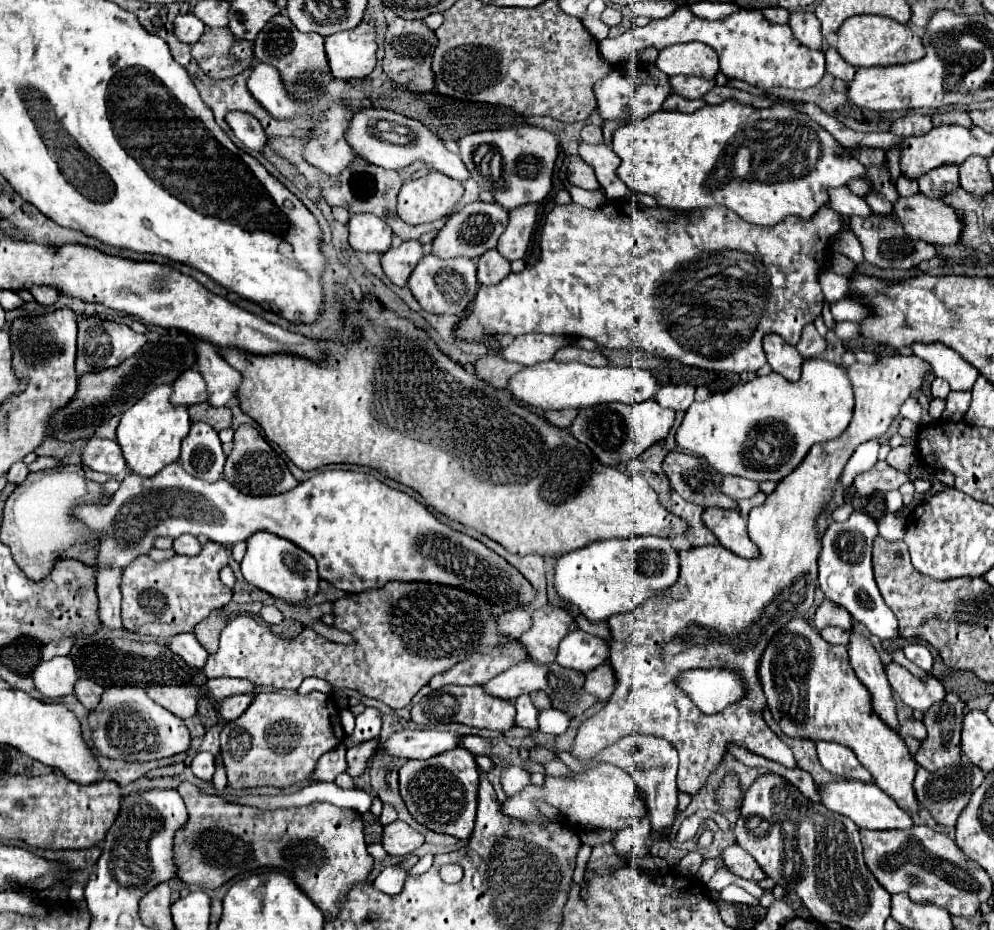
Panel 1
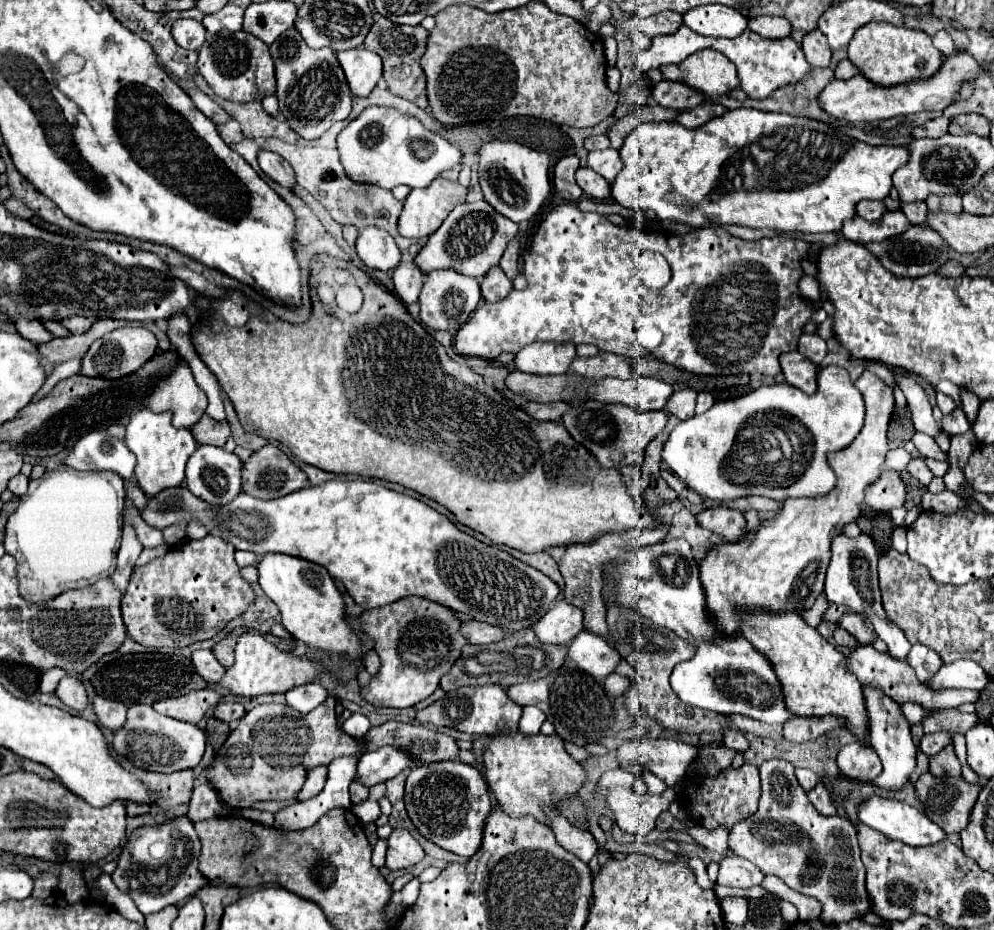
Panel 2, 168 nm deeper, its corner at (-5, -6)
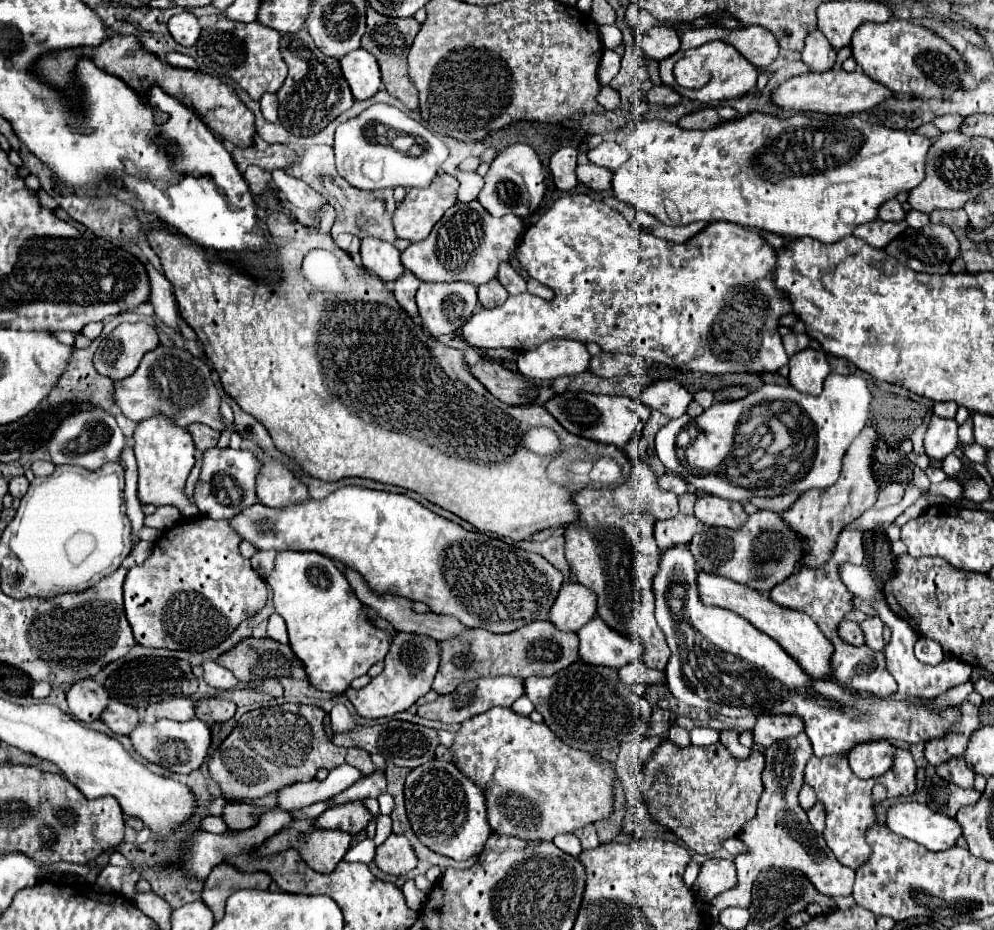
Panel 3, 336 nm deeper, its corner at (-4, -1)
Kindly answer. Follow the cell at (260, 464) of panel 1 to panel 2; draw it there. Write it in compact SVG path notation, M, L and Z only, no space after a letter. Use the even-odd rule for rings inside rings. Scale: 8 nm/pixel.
M273 444L251 454L241 472L243 492L259 500L287 496L307 486L307 476Z

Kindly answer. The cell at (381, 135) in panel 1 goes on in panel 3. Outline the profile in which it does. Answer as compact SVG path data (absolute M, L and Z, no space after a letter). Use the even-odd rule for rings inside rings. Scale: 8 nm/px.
M376 103L358 117L338 125L334 151L338 173L358 189L384 189L398 185L406 189L426 187L448 157L448 147L440 135L434 135L400 109L384 103ZM404 139L406 143L402 143Z

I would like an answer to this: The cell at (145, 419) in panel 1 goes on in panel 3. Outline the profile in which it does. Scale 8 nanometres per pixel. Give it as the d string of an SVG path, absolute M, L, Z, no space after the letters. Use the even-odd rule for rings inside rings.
M158 415L138 423L134 431L134 453L138 459L138 499L142 505L174 505L182 511L188 497L184 495L186 479L196 461L196 447L186 429L174 425L168 417Z

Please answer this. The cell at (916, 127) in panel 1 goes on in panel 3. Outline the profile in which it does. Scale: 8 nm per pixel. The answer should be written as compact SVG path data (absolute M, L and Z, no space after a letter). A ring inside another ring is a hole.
M944 115L944 117L936 117L932 123L936 127L940 127L942 131L960 131L962 121L964 121L964 117L960 117L960 115Z

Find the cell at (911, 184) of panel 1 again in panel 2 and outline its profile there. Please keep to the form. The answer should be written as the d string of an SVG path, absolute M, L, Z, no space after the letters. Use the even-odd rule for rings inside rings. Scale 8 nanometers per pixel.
M901 202L901 210L905 212L905 216L909 218L911 224L921 226L925 224L925 214L927 214L927 206L925 202Z

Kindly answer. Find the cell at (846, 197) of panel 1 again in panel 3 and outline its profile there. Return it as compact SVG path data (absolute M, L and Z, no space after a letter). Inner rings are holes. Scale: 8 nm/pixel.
M894 199L894 201L886 201L886 205L882 205L878 217L882 221L902 221L906 217L906 213L904 213L902 205Z

